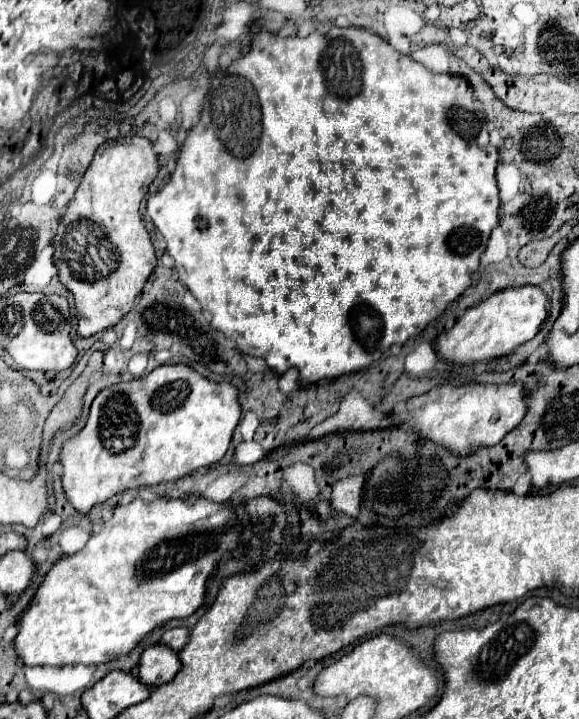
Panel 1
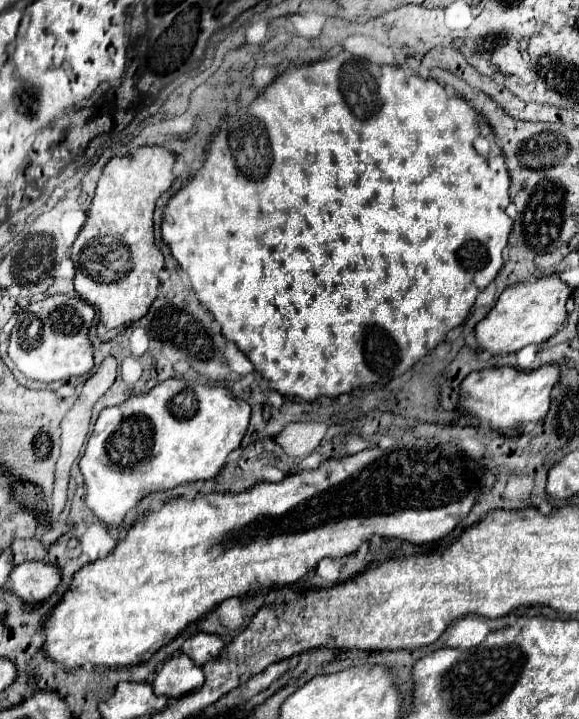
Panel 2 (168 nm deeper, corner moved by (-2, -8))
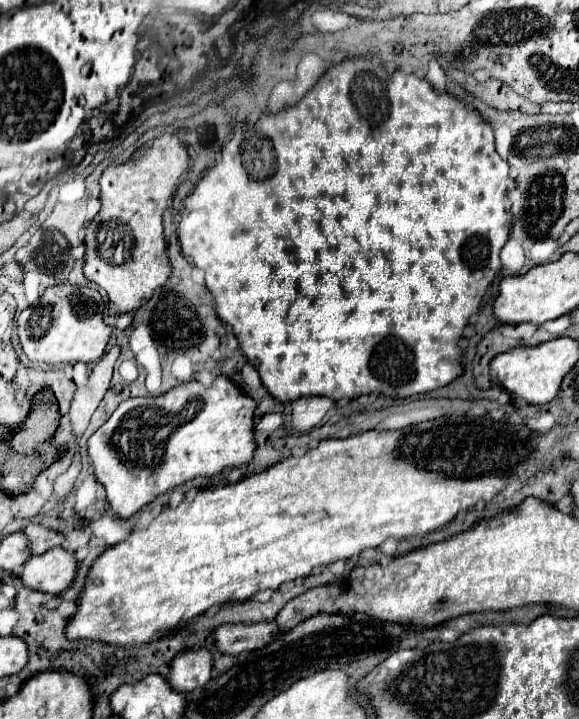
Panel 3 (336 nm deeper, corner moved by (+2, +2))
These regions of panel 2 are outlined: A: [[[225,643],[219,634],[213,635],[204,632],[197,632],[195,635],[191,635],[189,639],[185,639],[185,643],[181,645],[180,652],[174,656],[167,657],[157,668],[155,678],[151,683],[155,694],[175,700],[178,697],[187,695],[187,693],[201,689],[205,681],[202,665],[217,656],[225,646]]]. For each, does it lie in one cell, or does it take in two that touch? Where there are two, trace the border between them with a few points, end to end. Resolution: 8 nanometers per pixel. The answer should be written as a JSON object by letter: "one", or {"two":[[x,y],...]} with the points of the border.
{"A":{"two":[[179,653],[185,654],[193,662],[201,666]]}}

